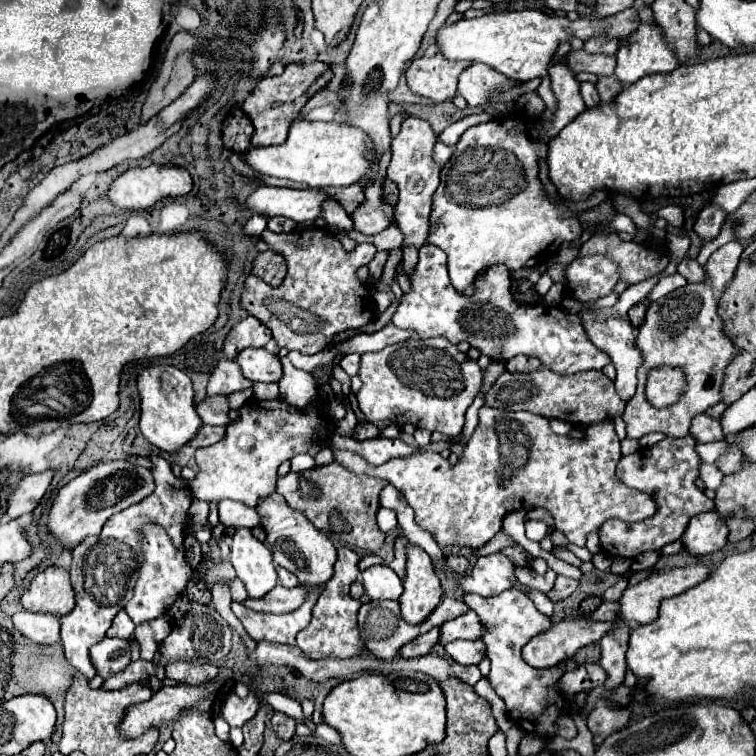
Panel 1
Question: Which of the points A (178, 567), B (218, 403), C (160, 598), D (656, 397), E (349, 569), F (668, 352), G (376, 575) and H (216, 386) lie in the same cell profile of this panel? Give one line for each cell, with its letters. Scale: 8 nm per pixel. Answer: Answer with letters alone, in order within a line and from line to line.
A C
B
D
E
F
G
H

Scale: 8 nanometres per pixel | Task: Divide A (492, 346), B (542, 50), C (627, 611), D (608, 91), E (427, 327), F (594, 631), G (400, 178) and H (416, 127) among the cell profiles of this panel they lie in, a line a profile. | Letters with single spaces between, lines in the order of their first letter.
A E
B
C
D
F
G H

